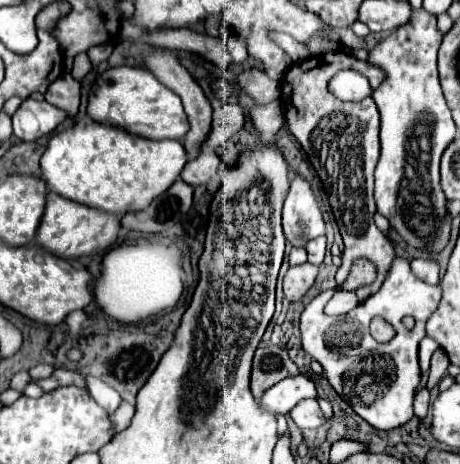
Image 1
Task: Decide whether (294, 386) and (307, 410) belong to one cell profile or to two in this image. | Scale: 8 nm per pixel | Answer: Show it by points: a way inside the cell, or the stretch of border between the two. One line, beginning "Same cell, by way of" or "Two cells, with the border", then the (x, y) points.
Two cells, with the border (289, 415), (290, 411), (292, 411), (292, 409), (295, 409), (303, 400), (311, 398), (317, 399)

